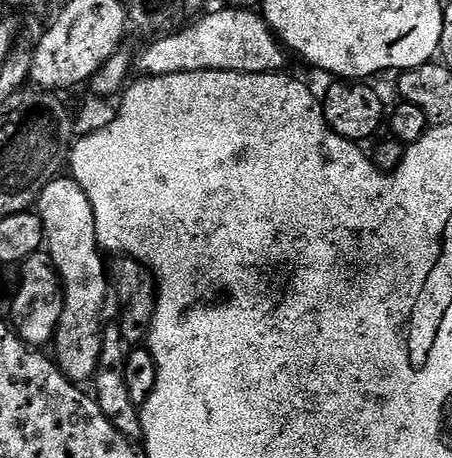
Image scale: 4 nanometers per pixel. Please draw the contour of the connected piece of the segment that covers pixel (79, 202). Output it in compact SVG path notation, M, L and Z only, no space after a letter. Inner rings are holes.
M60 175L41 191L35 211L42 221L44 250L50 255L64 293L62 312L53 338L53 357L62 373L74 384L81 385L83 381L90 382L95 375L102 344L100 315L106 297L109 297L109 277L105 261L103 265L97 251L99 242L92 204L74 178Z

